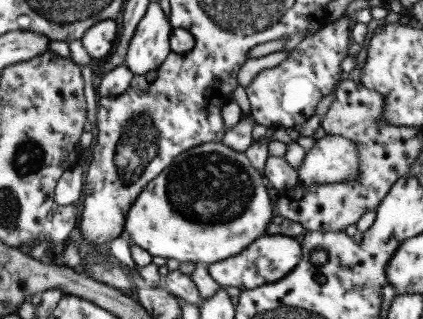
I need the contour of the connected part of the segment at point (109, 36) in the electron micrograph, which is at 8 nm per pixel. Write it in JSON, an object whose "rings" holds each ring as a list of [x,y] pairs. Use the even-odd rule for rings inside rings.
{"rings":[[[104,20],[95,23],[81,37],[83,46],[94,59],[108,57],[114,51],[118,39],[116,20]]]}

